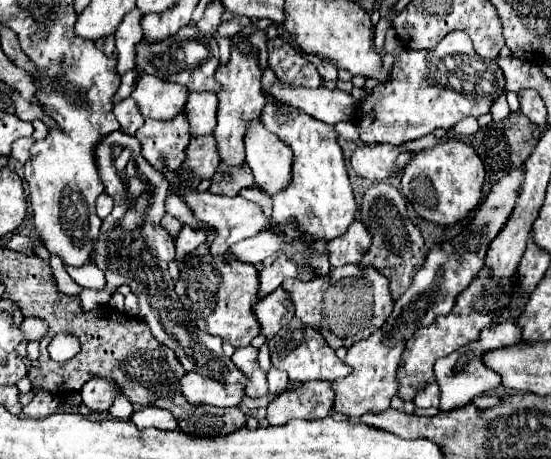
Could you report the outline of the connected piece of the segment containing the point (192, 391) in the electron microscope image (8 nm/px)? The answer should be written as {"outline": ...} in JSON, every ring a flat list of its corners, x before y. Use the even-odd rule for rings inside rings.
{"outline":[[197,372,185,374,181,380,181,394,191,404,211,404,211,406,239,406,245,398,243,384,221,384]]}

